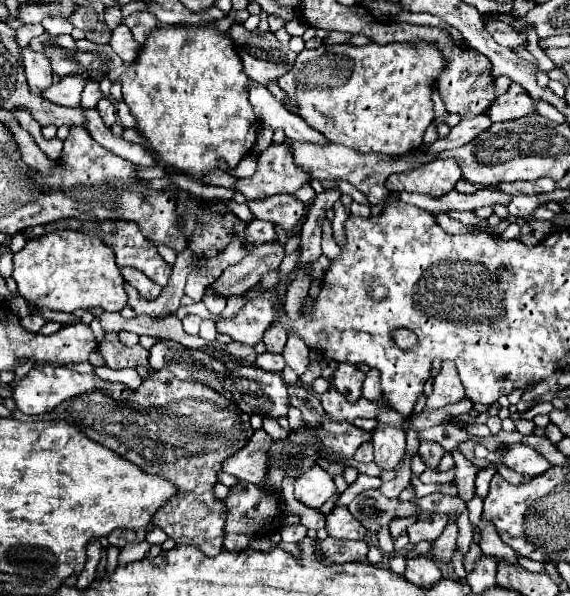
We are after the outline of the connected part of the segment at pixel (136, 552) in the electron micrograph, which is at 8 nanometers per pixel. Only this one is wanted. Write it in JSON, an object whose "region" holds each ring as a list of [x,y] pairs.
{"region":[[[135,541],[135,543],[127,543],[121,553],[119,553],[119,565],[129,565],[133,561],[141,561],[145,557],[145,553],[149,551],[149,543],[147,541]]]}

